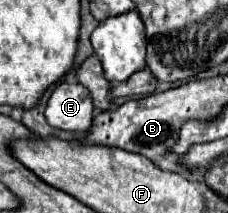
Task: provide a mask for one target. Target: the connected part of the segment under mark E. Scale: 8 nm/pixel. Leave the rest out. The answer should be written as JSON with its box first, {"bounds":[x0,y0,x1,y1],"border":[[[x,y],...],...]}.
{"bounds":[45,82,93,132],"border":[[[59,82],[47,100],[45,118],[53,128],[85,132],[93,120],[89,90],[79,82]]]}

